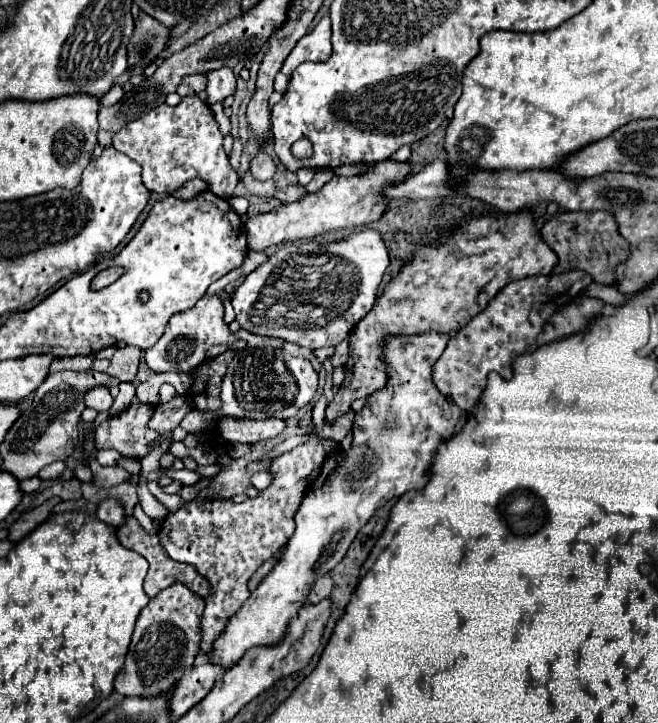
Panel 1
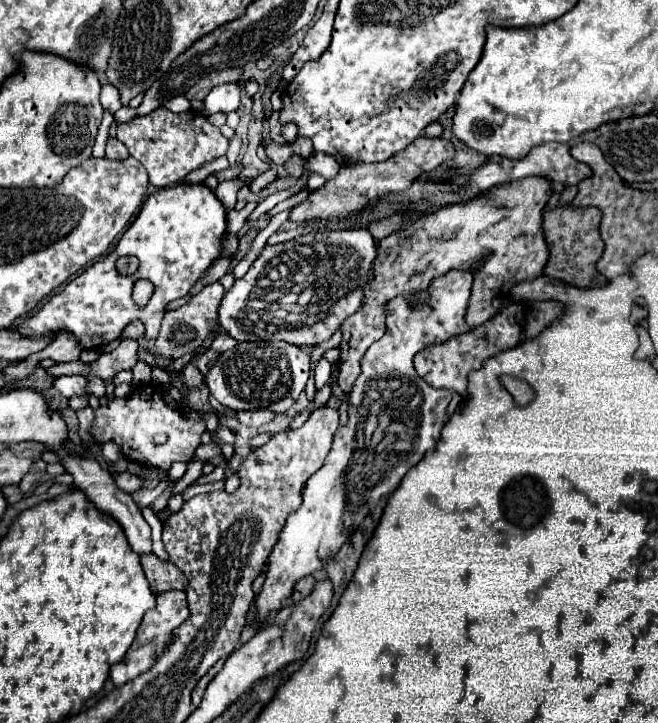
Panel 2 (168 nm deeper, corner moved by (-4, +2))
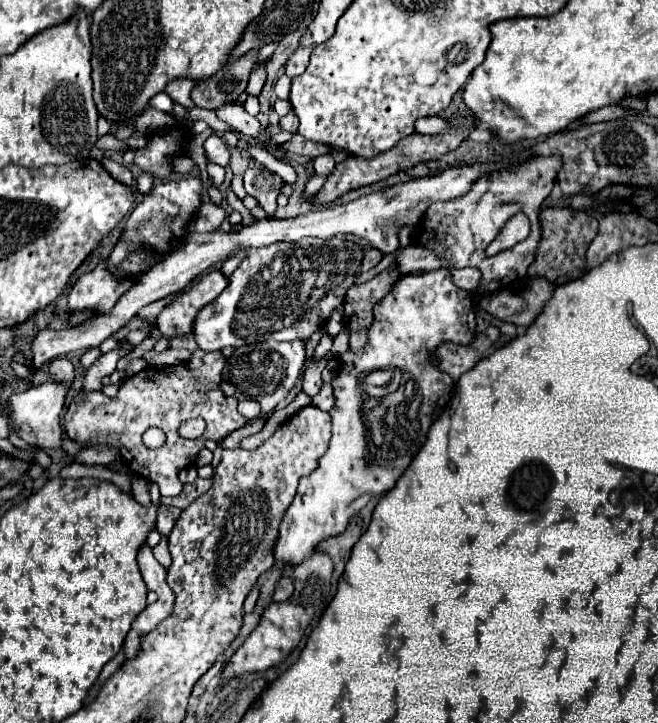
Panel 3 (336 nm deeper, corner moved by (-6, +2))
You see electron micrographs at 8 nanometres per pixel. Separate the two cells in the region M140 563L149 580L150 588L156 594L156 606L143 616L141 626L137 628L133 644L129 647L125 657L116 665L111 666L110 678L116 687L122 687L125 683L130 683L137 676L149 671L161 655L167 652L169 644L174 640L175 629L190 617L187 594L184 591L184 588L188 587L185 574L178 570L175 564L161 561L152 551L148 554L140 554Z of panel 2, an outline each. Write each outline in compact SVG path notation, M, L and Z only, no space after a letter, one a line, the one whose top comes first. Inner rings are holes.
M154 552L140 554L140 563L154 594L184 590L188 587L185 574L178 570L175 564L169 561L161 561Z
M184 590L165 591L156 594L155 609L147 611L141 621L141 626L137 628L133 644L129 647L125 657L116 665L111 666L110 678L116 687L122 687L125 683L130 683L137 676L149 671L153 664L157 663L161 655L164 655L169 648L169 644L174 640L175 629L189 619L190 610L187 594Z

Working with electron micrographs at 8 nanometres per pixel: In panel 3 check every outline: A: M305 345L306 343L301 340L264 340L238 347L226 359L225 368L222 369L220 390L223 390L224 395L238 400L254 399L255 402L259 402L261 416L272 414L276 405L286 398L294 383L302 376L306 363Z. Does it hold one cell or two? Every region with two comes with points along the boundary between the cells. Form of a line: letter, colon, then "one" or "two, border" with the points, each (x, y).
A: one

